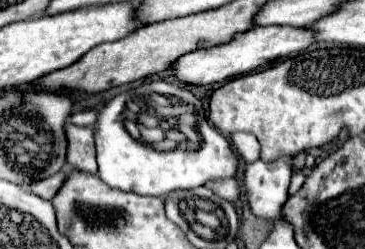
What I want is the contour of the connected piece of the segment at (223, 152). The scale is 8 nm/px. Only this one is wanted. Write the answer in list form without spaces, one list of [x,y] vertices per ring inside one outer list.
[[[127,93],[110,100],[98,114],[96,120],[96,150],[98,150],[98,176],[112,188],[144,194],[144,196],[166,196],[172,190],[190,190],[204,186],[206,182],[234,178],[238,172],[238,154],[232,148],[230,140],[220,134],[206,120],[200,124],[202,146],[200,150],[170,150],[158,152],[148,144],[142,144],[132,138],[124,128],[122,112],[126,108]]]

